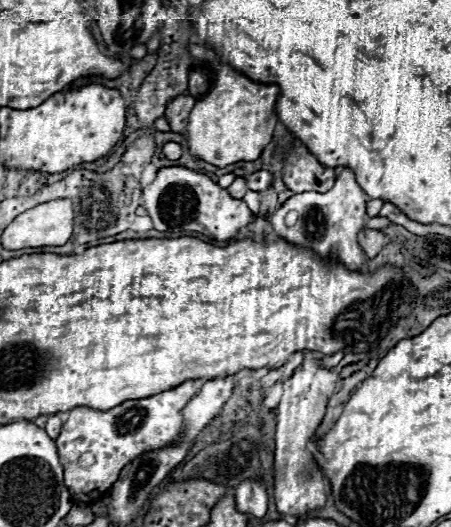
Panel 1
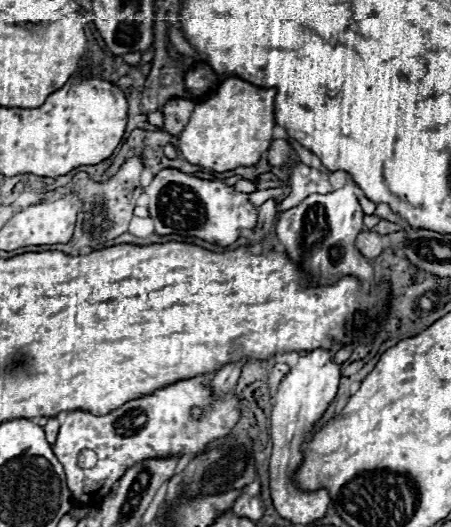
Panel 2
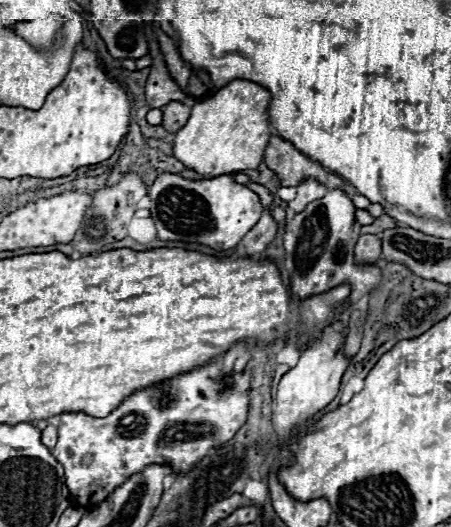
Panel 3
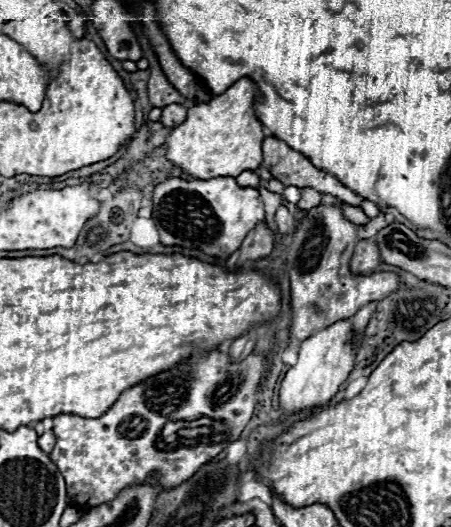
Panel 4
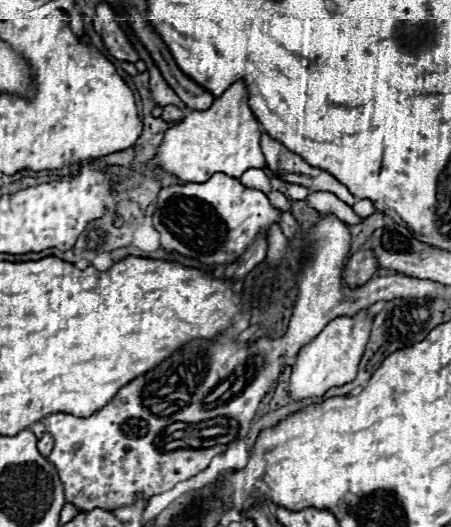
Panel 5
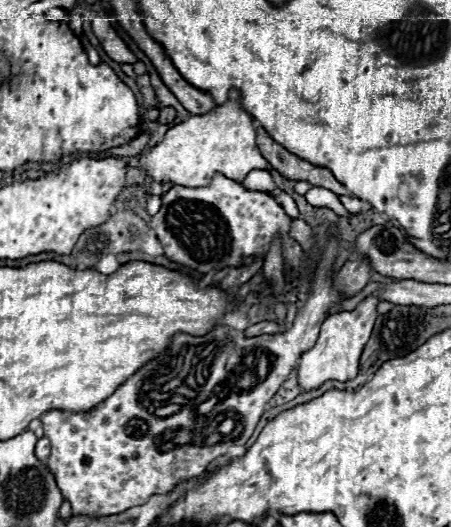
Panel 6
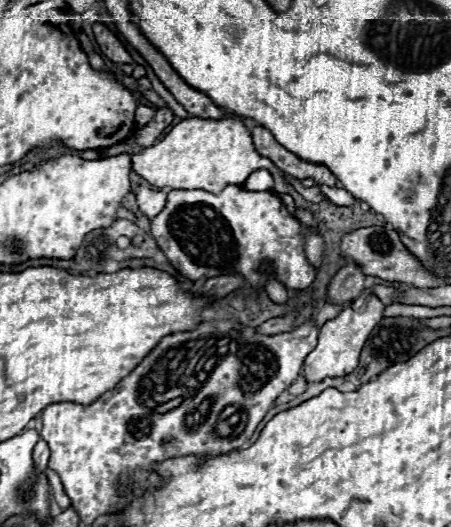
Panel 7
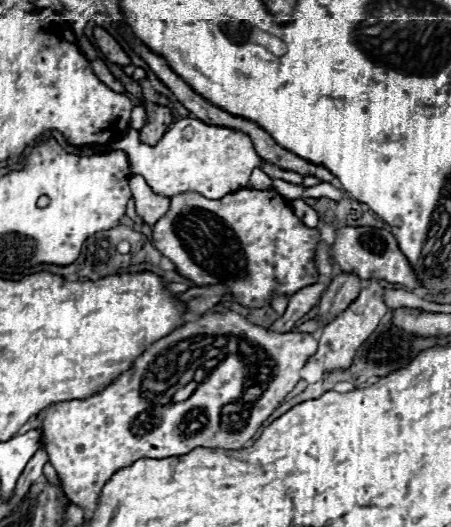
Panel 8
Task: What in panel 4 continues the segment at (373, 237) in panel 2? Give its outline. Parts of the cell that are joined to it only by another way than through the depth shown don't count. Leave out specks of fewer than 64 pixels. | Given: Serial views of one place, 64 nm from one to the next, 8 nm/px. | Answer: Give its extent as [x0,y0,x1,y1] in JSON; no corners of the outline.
[350,240,380,276]

